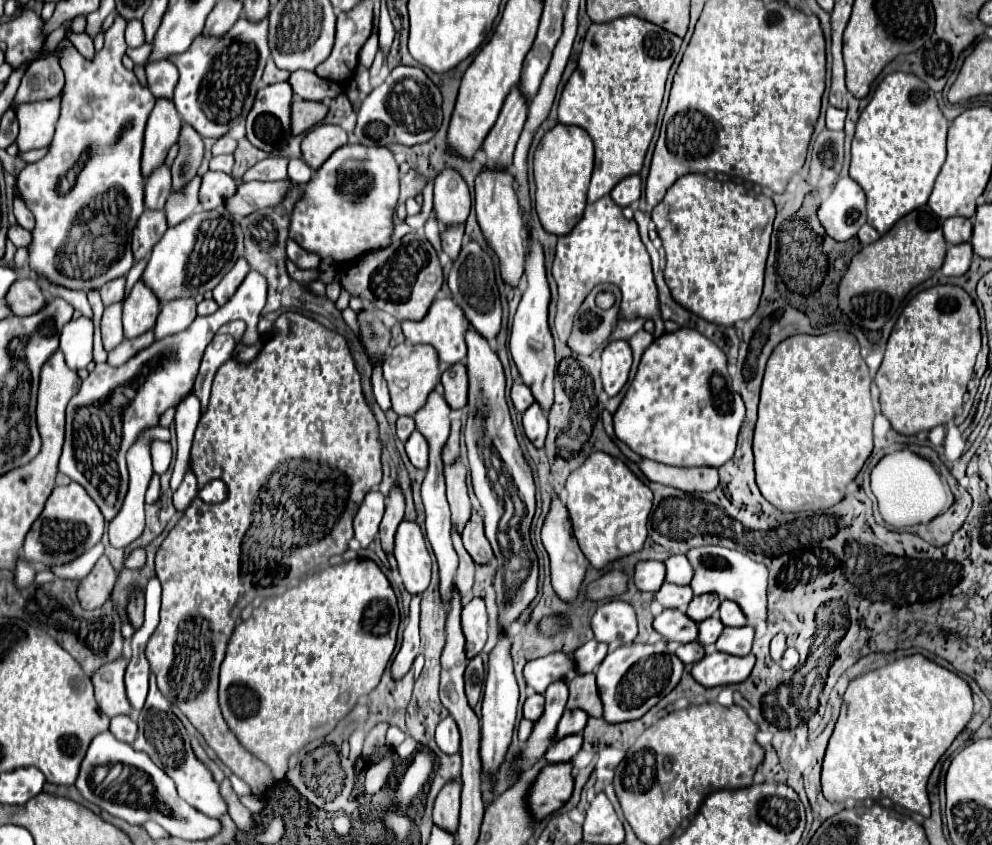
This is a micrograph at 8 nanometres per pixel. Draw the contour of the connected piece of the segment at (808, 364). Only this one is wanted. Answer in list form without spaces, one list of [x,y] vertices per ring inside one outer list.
[[[851,332],[791,336],[781,342],[767,362],[753,440],[757,486],[761,494],[781,512],[823,510],[841,502],[847,484],[855,480],[873,450],[873,416],[871,374],[859,354],[859,342]]]

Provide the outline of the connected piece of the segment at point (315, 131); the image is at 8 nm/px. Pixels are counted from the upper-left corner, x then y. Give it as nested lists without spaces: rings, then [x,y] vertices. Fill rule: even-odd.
[[[329,124],[313,126],[301,142],[303,160],[313,170],[317,170],[337,148],[347,144],[347,138],[349,138],[347,132],[339,126],[329,126]]]

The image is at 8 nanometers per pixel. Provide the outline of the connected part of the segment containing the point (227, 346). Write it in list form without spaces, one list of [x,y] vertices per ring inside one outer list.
[[[217,334],[211,344],[205,348],[203,360],[201,360],[201,368],[193,386],[193,394],[199,398],[201,402],[201,414],[205,414],[207,406],[209,406],[209,392],[211,392],[211,380],[217,372],[217,368],[227,362],[233,356],[235,350],[235,340],[229,334]]]

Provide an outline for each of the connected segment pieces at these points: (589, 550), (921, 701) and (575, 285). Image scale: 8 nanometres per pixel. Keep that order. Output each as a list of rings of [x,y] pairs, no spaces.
[[[597,452],[567,478],[567,512],[589,564],[603,570],[607,564],[639,552],[647,538],[647,520],[653,512],[653,492],[619,460]]]
[[[921,654],[899,658],[877,670],[857,676],[843,696],[841,714],[823,760],[821,784],[825,798],[829,802],[845,802],[847,798],[855,800],[889,798],[891,802],[911,812],[919,812],[927,818],[931,814],[927,780],[939,758],[957,738],[957,734],[967,726],[971,716],[973,716],[973,692],[969,684],[955,672],[931,662]]]
[[[609,196],[589,204],[577,226],[569,234],[559,236],[557,254],[553,262],[553,278],[559,286],[557,314],[553,322],[553,330],[557,332],[559,340],[565,342],[569,338],[575,312],[579,310],[581,302],[591,292],[591,288],[601,282],[611,282],[621,288],[621,316],[651,318],[655,322],[657,336],[663,334],[663,320],[659,314],[657,286],[651,272],[651,260],[639,238],[637,222],[627,220],[621,214],[621,208]]]

